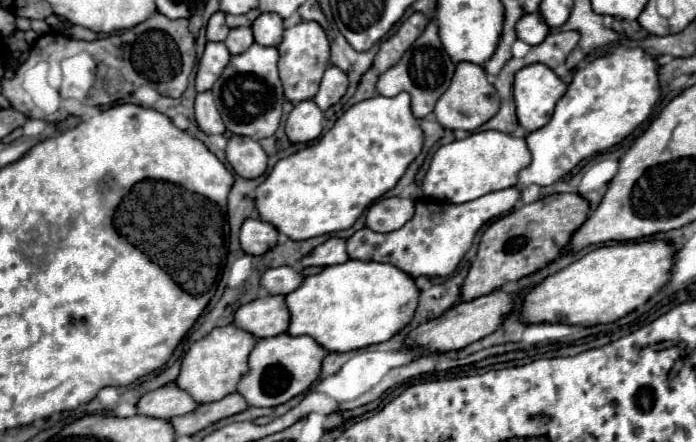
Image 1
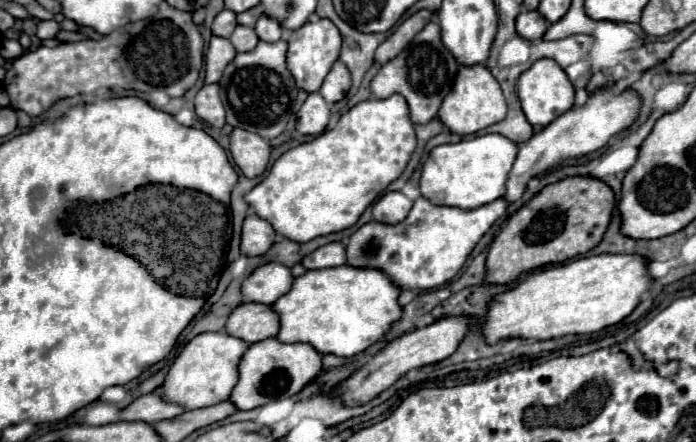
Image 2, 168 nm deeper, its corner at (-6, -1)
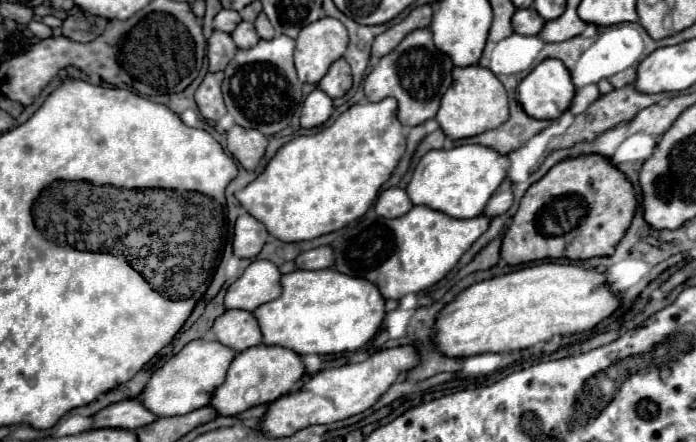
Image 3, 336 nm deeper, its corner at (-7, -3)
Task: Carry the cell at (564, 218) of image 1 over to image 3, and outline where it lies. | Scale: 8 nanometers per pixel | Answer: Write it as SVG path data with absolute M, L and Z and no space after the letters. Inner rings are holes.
M581 154L555 164L521 198L519 210L503 238L501 256L507 264L527 264L535 260L587 260L611 256L619 238L631 226L637 210L637 194L625 174L601 154Z

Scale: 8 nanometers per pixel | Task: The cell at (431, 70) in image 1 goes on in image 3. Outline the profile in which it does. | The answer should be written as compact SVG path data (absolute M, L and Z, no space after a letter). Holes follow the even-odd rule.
M429 28L423 30L413 30L399 42L399 46L383 56L379 64L369 72L365 78L363 90L369 102L381 102L387 96L393 96L397 100L397 118L403 126L419 126L425 120L433 118L439 110L441 96L451 84L451 70L453 62L447 54L439 52L433 44L433 36Z

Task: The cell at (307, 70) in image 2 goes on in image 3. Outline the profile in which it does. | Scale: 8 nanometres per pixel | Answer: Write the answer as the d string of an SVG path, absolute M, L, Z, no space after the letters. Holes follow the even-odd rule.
M321 18L317 22L307 24L297 38L297 48L295 48L295 68L297 68L297 76L301 82L313 82L317 84L329 70L329 66L339 60L345 52L349 44L349 36L347 36L347 28L335 20L335 18Z

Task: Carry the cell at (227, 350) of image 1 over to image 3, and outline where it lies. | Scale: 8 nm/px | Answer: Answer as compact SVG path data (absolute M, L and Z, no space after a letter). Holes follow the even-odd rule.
M193 340L179 354L167 360L159 370L153 372L145 390L141 392L141 402L155 416L181 416L199 410L211 402L211 394L223 384L227 368L235 352L217 340Z

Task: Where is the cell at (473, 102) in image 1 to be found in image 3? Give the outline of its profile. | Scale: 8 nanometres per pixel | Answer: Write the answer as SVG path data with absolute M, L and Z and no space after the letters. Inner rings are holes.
M479 64L465 66L465 68L453 68L453 84L449 86L447 94L443 94L441 106L435 116L435 120L439 122L447 138L461 140L461 138L477 136L477 134L483 134L487 130L501 126L507 118L509 118L507 92L489 68L483 68Z

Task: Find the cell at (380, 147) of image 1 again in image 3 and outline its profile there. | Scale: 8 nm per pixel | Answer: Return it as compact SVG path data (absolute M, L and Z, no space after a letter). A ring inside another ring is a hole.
M385 98L383 102L353 104L331 126L325 126L315 134L297 136L287 144L283 144L269 160L265 170L243 190L235 192L235 198L253 218L263 222L267 232L277 240L281 242L313 240L317 236L335 232L347 226L349 222L361 218L375 202L381 186L389 180L403 152L405 152L405 134L403 126L397 120L395 98Z

